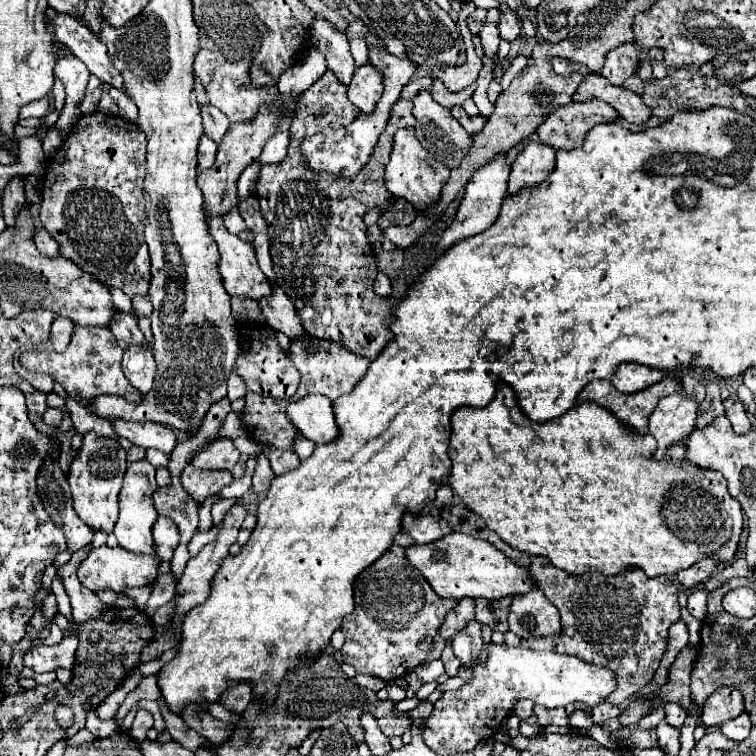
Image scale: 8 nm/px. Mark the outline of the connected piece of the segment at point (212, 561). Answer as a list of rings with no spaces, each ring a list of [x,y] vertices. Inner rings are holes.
[[[237,502],[237,504],[233,504],[231,510],[223,518],[223,524],[221,524],[221,530],[219,530],[217,538],[213,542],[209,542],[195,558],[189,558],[189,562],[187,562],[187,566],[185,566],[179,582],[177,582],[177,608],[175,608],[173,620],[179,620],[181,622],[183,616],[191,608],[195,608],[195,606],[199,606],[199,604],[203,604],[207,600],[209,588],[211,588],[211,578],[219,570],[221,560],[229,554],[229,546],[237,540],[237,532],[239,532],[239,528],[241,528],[241,524],[243,524],[243,520],[247,516],[247,510],[249,510],[249,502]]]

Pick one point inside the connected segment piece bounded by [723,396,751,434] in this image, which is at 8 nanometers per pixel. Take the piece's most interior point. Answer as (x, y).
(734, 409)

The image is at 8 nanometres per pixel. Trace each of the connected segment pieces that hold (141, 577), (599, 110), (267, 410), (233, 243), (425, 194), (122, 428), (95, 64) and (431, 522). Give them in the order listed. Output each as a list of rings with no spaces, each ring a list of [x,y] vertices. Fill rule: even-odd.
[[[101,546],[97,550],[91,550],[89,556],[83,560],[83,564],[77,570],[77,576],[81,576],[81,582],[89,590],[99,590],[99,588],[111,588],[117,594],[123,588],[131,586],[147,586],[157,578],[161,558],[157,556],[143,556],[143,554],[133,554],[123,548],[107,548]]]
[[[593,100],[593,102],[571,102],[561,106],[545,118],[545,122],[537,128],[537,134],[543,144],[555,150],[573,150],[579,148],[585,140],[585,134],[601,124],[601,122],[615,122],[619,118],[613,106]]]
[[[247,392],[247,404],[243,410],[243,422],[251,440],[257,440],[279,450],[293,450],[293,442],[299,436],[293,430],[293,424],[285,418],[285,406],[289,398],[275,400]]]
[[[209,218],[209,234],[213,234],[213,240],[219,246],[219,254],[221,254],[221,276],[223,276],[223,286],[227,290],[229,296],[237,296],[237,298],[251,298],[251,300],[261,300],[271,296],[271,284],[267,282],[265,274],[261,274],[261,268],[257,266],[257,258],[253,254],[253,246],[239,240],[235,234],[229,234],[223,226],[223,218]]]
[[[399,130],[395,134],[393,154],[385,168],[385,186],[395,198],[405,198],[409,204],[415,206],[417,212],[423,212],[439,200],[441,188],[447,182],[447,178],[449,178],[449,168],[429,158],[427,150],[415,138],[415,130]]]
[[[113,418],[111,426],[117,436],[127,438],[131,444],[141,448],[157,448],[171,454],[177,444],[175,432],[153,422],[127,422],[123,418]]]
[[[49,8],[47,18],[55,24],[57,42],[67,46],[89,68],[89,72],[95,74],[103,84],[109,84],[125,92],[119,70],[111,64],[111,58],[105,46],[89,28],[85,28],[69,14],[57,14],[53,8]]]
[[[405,514],[405,534],[413,536],[417,540],[417,544],[429,544],[435,540],[441,540],[445,534],[451,534],[453,528],[447,520],[443,518],[433,518],[433,516],[421,516],[413,518],[411,514]]]

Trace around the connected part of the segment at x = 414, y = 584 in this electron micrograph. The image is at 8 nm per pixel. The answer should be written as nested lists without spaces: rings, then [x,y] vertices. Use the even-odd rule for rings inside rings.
[[[393,544],[387,554],[365,568],[355,580],[355,610],[345,616],[341,628],[345,634],[343,660],[355,666],[357,672],[385,682],[403,678],[415,666],[441,658],[445,640],[439,636],[439,628],[453,606],[457,606],[457,600],[437,596],[423,574],[407,562],[405,550]],[[425,636],[435,640],[437,646],[433,652],[421,652],[417,648]]]

